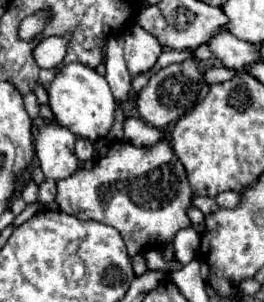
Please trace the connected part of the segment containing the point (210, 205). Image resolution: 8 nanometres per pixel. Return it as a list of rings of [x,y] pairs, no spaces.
[[[194,195],[194,205],[202,211],[202,213],[206,213],[206,215],[210,215],[210,213],[214,213],[216,209],[218,209],[218,205],[216,205],[216,201],[214,199],[206,199],[206,197],[198,197],[198,195]]]

